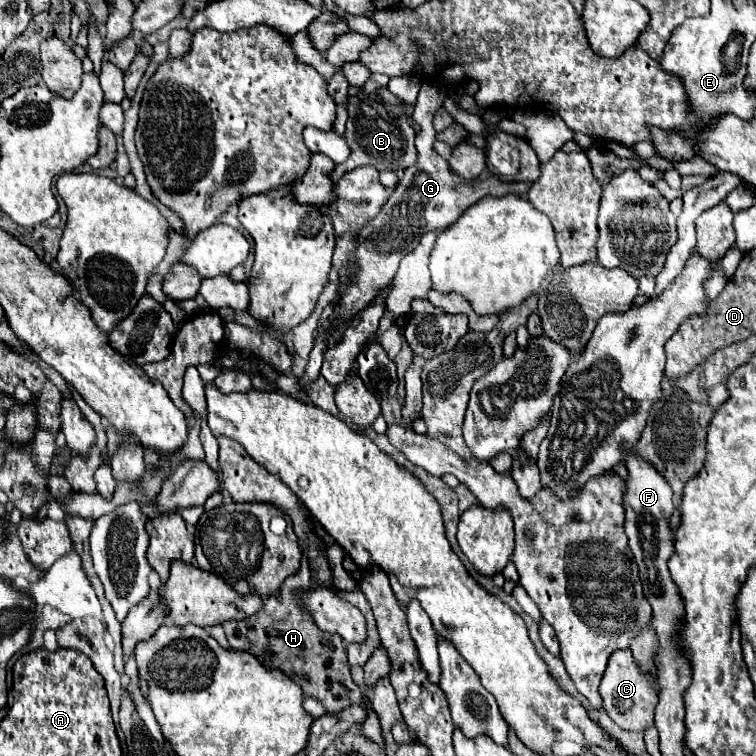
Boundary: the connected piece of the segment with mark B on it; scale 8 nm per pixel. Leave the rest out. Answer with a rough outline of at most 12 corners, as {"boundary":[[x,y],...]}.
{"boundary":[[364,91],[350,99],[346,163],[398,171],[416,163],[404,109]]}

